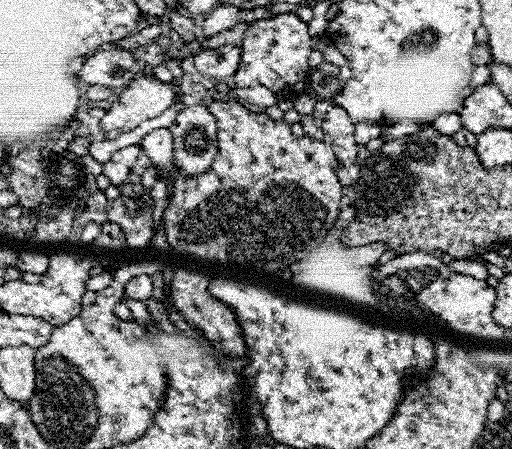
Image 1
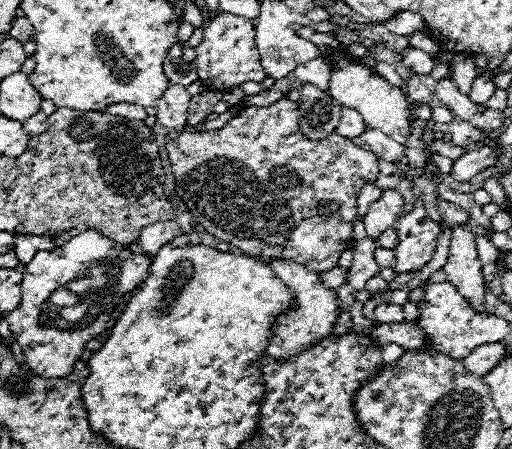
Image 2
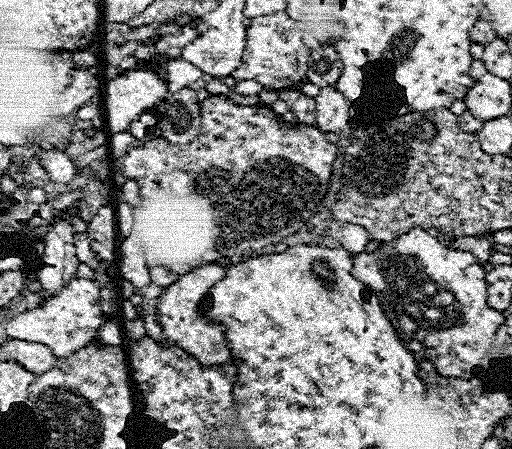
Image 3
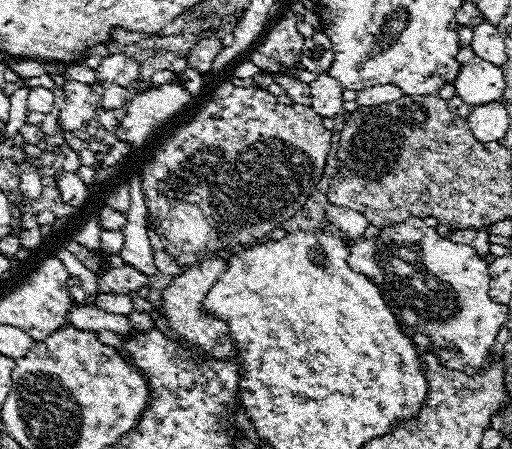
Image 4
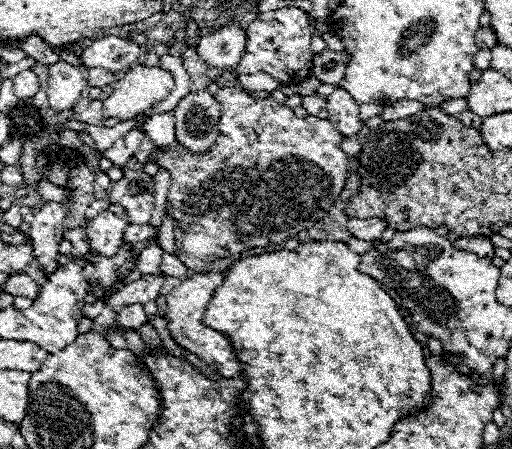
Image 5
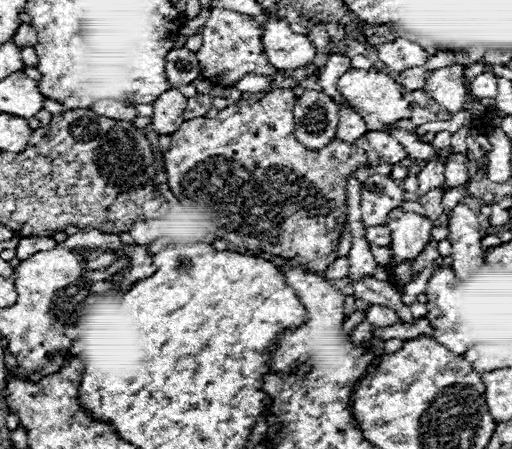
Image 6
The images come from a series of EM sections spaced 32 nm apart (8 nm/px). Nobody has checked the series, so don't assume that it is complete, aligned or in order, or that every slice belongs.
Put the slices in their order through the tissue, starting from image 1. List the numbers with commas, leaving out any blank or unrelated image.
1, 5, 6, 4, 3, 2

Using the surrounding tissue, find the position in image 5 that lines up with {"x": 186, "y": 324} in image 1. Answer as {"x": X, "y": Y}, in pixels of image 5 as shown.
{"x": 180, "y": 351}

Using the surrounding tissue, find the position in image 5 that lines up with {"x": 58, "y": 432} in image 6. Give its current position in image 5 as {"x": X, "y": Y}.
{"x": 453, "y": 432}

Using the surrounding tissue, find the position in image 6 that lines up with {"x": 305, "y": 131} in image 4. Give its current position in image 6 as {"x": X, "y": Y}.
{"x": 189, "y": 148}

